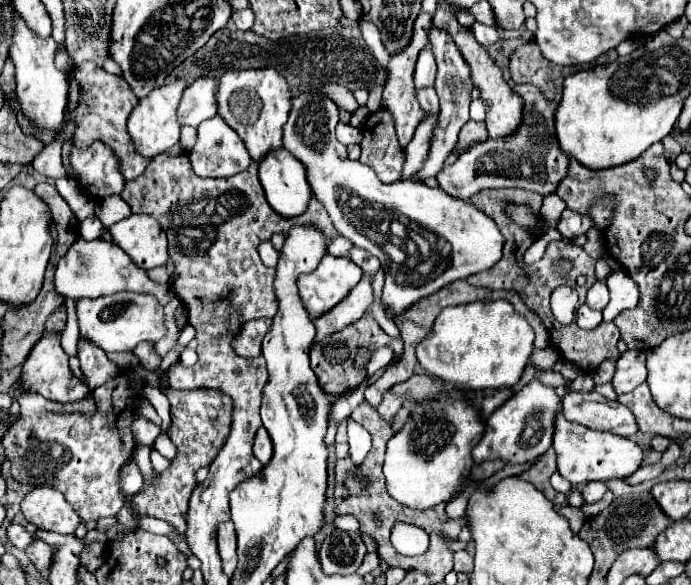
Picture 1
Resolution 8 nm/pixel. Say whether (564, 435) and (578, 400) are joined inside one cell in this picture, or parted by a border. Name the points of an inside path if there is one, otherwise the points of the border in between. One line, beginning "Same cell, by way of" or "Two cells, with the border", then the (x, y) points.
Two cells, with the border (562, 414), (568, 422), (578, 423), (580, 426), (588, 427), (588, 430), (602, 431), (631, 438)

